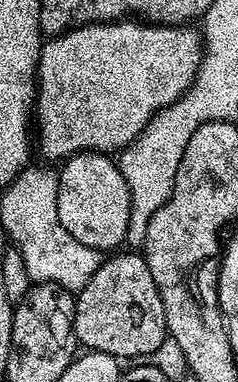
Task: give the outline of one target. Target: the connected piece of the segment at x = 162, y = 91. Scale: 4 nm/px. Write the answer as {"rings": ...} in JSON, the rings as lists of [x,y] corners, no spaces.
{"rings":[[[115,21],[113,23],[91,23],[85,29],[68,31],[61,37],[54,37],[50,43],[41,48],[38,57],[38,73],[36,76],[36,131],[42,134],[42,147],[50,155],[69,156],[73,152],[95,151],[114,153],[120,145],[131,143],[134,136],[142,132],[148,125],[151,114],[159,110],[160,105],[173,103],[183,90],[190,86],[200,62],[200,35],[197,30],[190,29],[151,29],[138,21]]]}

